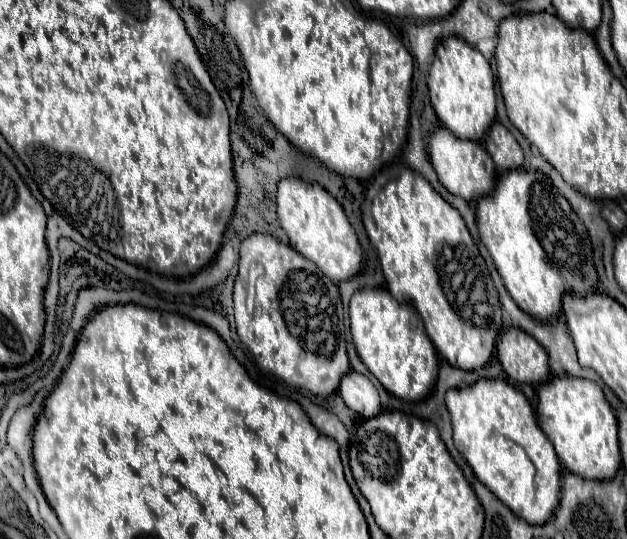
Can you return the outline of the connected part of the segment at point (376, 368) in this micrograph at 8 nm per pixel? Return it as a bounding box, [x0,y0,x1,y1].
[351,287,439,401]

